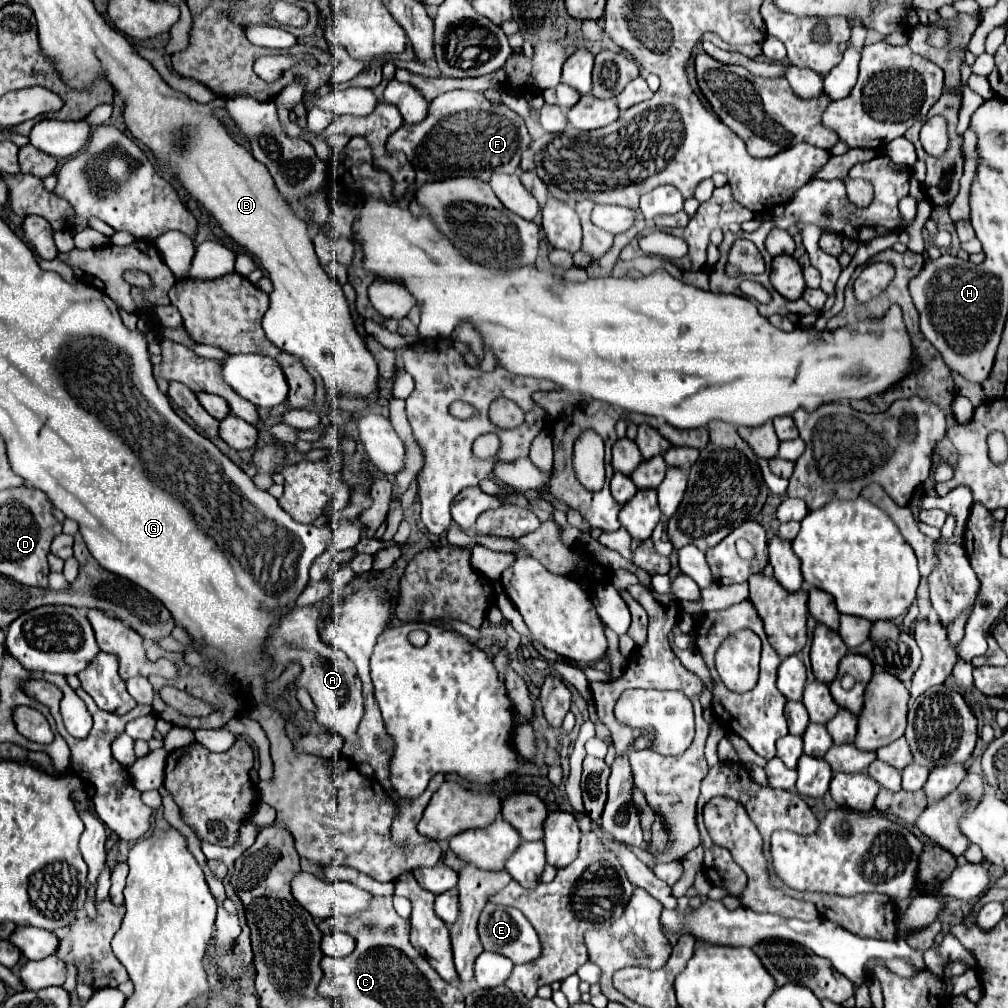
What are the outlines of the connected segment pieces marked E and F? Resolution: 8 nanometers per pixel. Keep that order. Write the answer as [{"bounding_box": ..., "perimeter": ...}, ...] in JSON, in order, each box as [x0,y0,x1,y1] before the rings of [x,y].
[{"bounding_box":[478,902,542,964],"perimeter":[[[488,902],[484,906],[484,910],[480,912],[480,920],[478,920],[478,936],[480,942],[484,946],[484,950],[490,952],[500,952],[502,956],[510,958],[514,964],[526,964],[532,962],[540,956],[542,946],[538,940],[536,930],[532,928],[532,924],[526,920],[526,916],[516,910],[516,908],[506,908],[506,906],[498,906]]]},{"bounding_box":[386,90,530,186],"perimeter":[[[452,90],[438,96],[430,104],[426,120],[420,124],[400,126],[386,142],[386,152],[404,152],[416,172],[416,186],[440,182],[458,176],[476,176],[484,182],[500,170],[514,174],[520,166],[520,156],[530,144],[524,118],[506,108],[492,104],[482,92]]]}]

